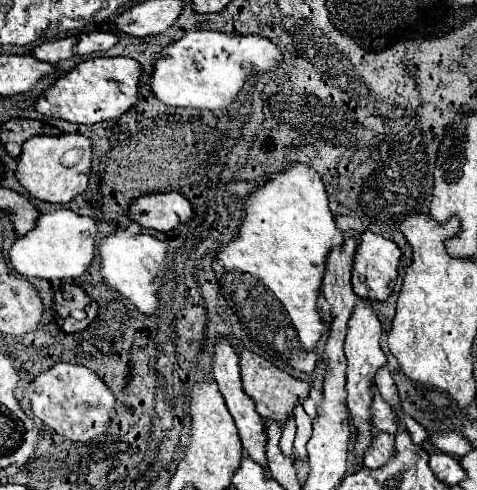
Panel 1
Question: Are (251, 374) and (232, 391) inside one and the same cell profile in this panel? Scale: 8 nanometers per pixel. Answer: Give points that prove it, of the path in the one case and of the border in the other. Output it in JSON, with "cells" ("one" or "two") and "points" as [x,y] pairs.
{"cells":"two","points":[[239,355],[244,390],[250,398],[254,399],[258,414],[261,414],[265,420]]}

